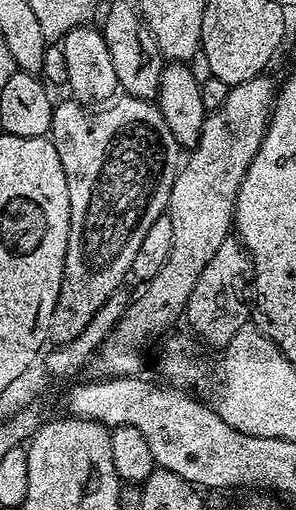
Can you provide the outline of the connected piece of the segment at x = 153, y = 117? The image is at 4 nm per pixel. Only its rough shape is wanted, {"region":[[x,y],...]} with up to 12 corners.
{"region":[[155,101],[53,105],[70,232],[49,339],[123,287],[182,165]]}

